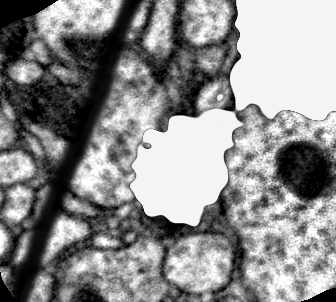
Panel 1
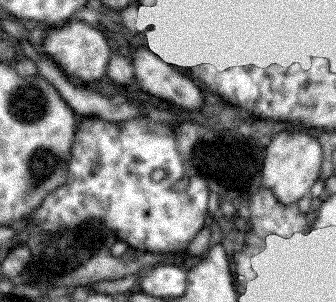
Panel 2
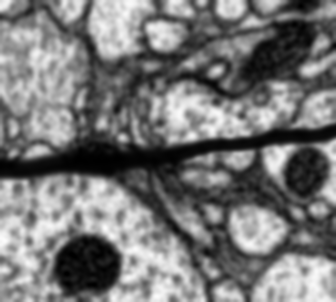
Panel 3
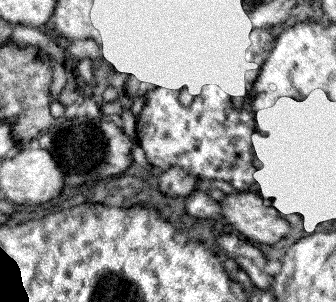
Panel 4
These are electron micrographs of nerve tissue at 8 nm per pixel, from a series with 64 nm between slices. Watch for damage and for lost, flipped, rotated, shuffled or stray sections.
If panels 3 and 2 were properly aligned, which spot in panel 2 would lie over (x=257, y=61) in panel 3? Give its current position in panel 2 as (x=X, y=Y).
(x=75, y=255)

